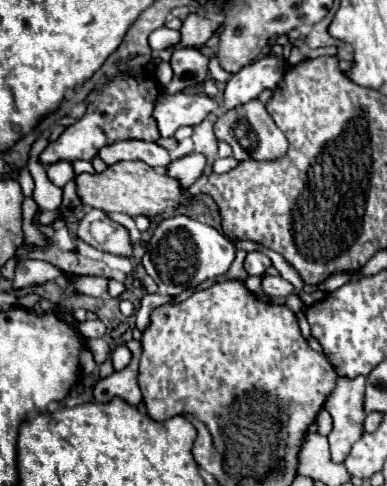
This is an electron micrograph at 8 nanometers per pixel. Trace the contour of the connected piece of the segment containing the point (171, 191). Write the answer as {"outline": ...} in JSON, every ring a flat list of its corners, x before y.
{"outline":[[123,160,113,166,107,166,105,172,101,174,79,174,75,176,77,184,77,196,83,204,89,204,91,208,99,208,103,212,125,212,129,216,155,216,165,212,167,206,175,206,177,198,185,194,179,188,179,182,169,178,167,174,161,174,147,166,141,160]]}

